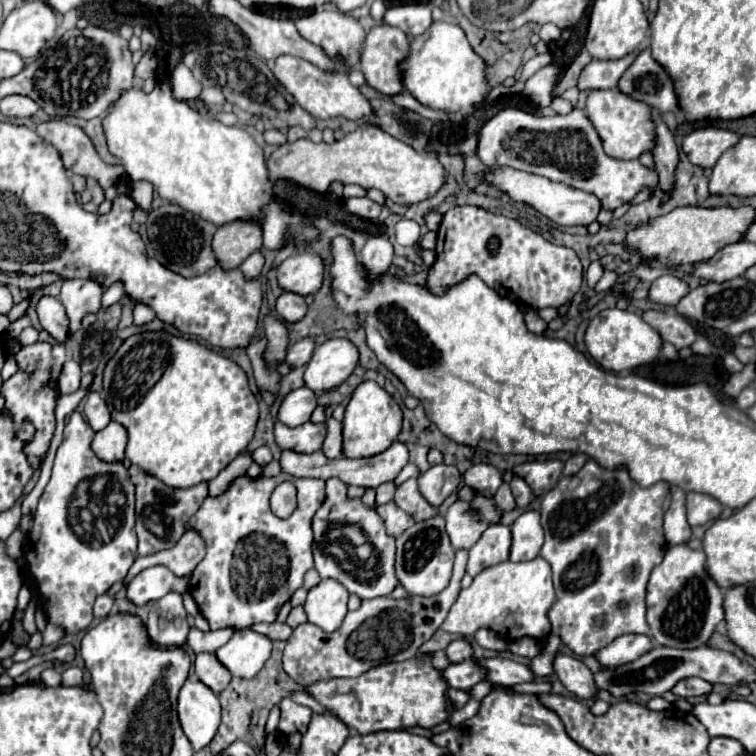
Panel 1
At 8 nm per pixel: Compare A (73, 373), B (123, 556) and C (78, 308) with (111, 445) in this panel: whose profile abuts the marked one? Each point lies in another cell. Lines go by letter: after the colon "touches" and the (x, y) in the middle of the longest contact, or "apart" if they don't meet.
A: apart
B: touches (97, 455)
C: apart

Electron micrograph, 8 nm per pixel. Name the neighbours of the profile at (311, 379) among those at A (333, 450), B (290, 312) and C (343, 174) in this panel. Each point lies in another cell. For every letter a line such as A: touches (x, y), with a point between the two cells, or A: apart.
A: apart
B: apart
C: apart

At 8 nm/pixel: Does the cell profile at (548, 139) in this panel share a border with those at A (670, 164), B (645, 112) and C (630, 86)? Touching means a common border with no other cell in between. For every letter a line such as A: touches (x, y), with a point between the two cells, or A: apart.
A: touches (657, 177)
B: touches (601, 142)
C: apart

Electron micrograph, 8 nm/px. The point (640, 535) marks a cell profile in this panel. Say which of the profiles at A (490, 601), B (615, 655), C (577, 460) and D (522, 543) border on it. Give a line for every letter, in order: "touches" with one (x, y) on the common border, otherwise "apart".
A: touches (553, 589)
B: touches (617, 637)
C: touches (578, 471)
D: touches (542, 530)

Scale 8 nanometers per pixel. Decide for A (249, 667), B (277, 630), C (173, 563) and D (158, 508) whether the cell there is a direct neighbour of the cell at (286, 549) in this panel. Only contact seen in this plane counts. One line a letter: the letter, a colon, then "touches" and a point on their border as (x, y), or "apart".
A: touches (242, 627)
B: touches (263, 622)
C: touches (205, 548)
D: touches (196, 511)

